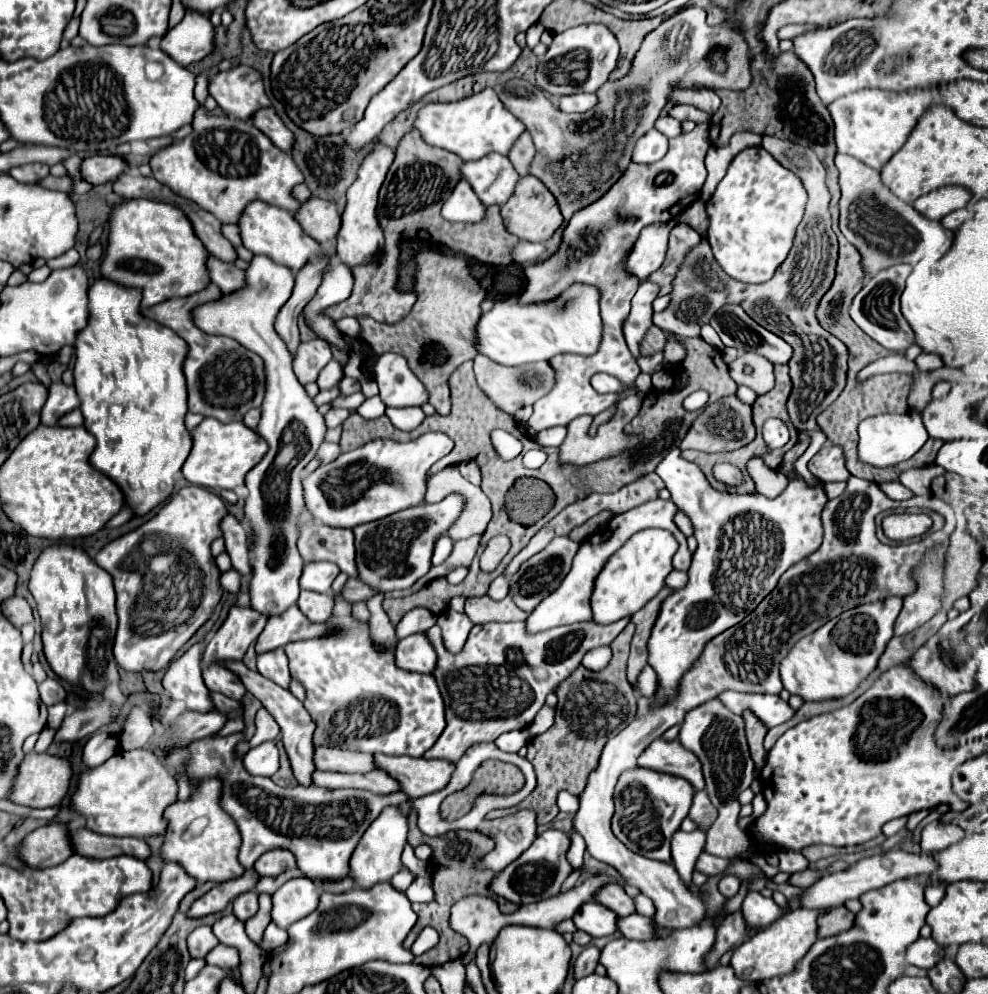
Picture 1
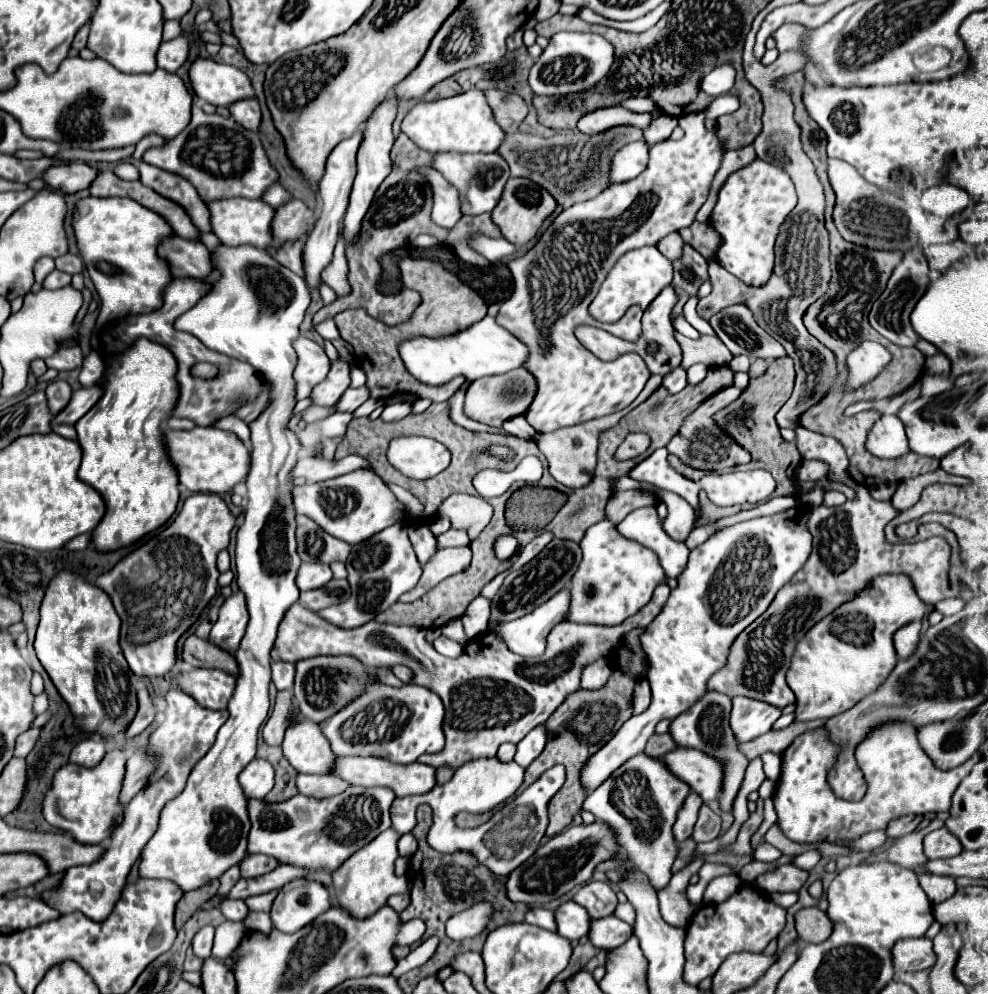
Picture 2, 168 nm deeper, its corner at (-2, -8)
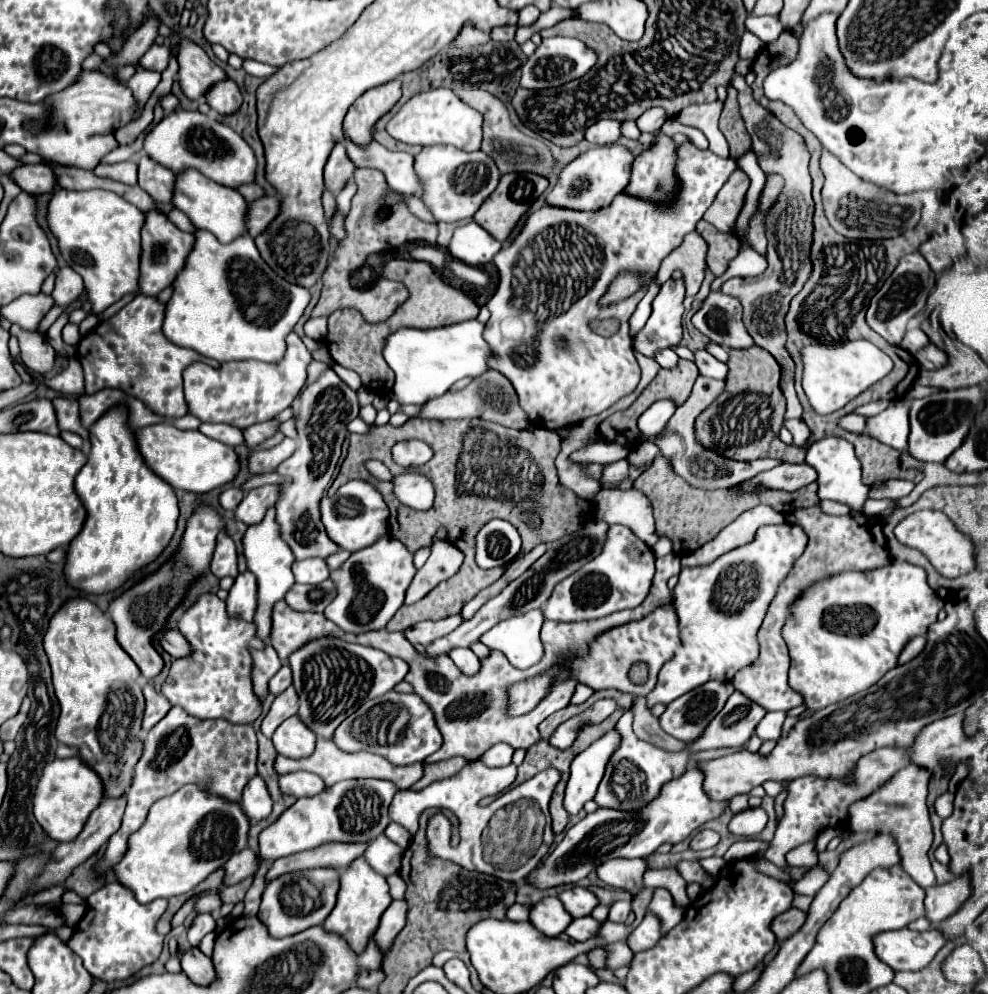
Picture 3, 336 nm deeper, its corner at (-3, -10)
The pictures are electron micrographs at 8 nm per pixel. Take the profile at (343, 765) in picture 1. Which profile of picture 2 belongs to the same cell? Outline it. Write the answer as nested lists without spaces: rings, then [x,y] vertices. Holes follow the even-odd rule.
[[[304,718],[286,728],[282,752],[298,772],[330,774],[332,770],[334,754],[328,746],[328,740],[314,722]]]

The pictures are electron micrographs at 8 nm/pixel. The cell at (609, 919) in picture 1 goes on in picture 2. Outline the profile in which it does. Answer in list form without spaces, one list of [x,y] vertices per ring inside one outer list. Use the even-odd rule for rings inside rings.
[[[566,902],[554,910],[556,920],[556,932],[568,940],[580,940],[588,934],[588,914],[584,914],[584,908],[576,906],[576,902]]]

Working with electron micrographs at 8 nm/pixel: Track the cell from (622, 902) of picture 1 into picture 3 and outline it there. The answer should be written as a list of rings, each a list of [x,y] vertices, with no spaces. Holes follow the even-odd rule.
[[[581,886],[565,890],[563,894],[559,894],[559,900],[563,902],[565,910],[571,912],[573,918],[589,916],[593,912],[593,908],[599,904],[599,898],[591,890],[581,888]]]

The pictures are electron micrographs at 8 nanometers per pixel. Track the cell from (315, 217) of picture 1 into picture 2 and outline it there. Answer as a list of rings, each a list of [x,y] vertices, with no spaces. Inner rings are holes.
[[[290,200],[276,208],[276,214],[272,218],[272,240],[274,242],[296,240],[310,232],[314,220],[316,220],[314,210],[310,210],[300,200]]]

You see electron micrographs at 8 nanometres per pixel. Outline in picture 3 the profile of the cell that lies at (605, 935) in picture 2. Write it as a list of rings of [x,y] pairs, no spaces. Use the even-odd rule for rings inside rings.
[[[585,916],[585,918],[573,920],[573,924],[569,924],[565,934],[569,934],[577,942],[585,942],[585,940],[595,938],[599,934],[599,928],[601,928],[599,920],[595,920],[593,916]]]

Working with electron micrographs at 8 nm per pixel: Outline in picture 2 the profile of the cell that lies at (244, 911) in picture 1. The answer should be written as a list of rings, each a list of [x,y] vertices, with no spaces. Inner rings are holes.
[[[224,898],[220,902],[220,908],[218,908],[226,920],[244,920],[246,914],[248,914],[248,908],[244,906],[244,900],[232,900],[232,898]]]

